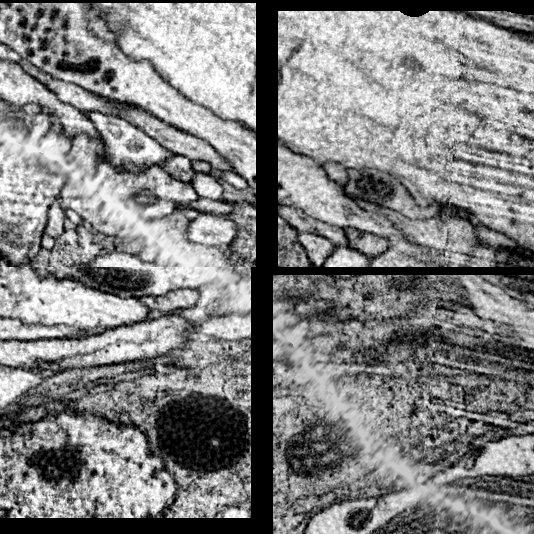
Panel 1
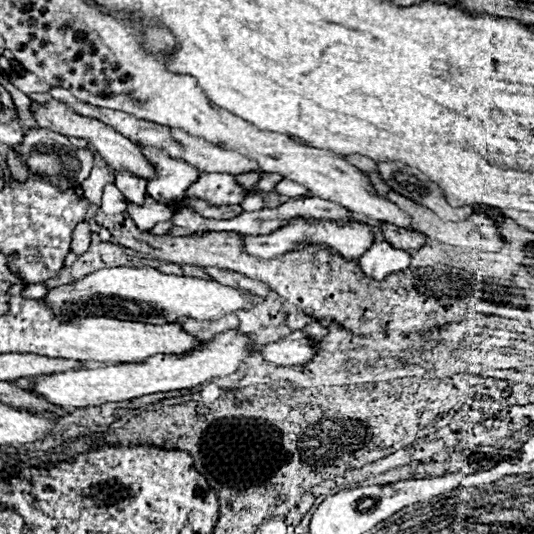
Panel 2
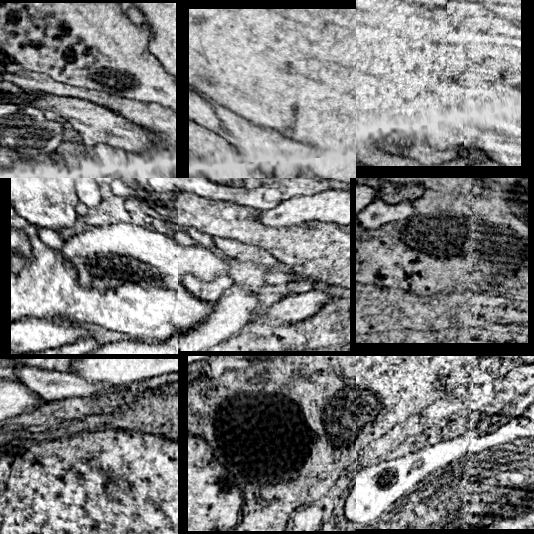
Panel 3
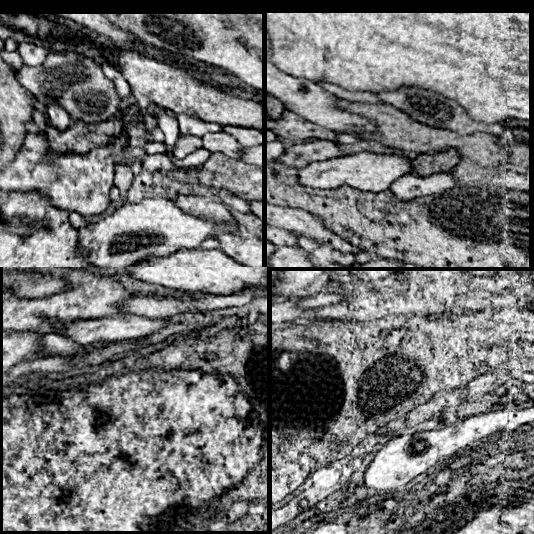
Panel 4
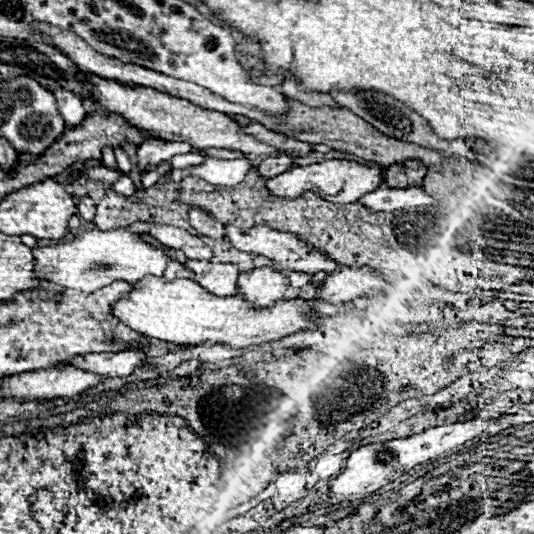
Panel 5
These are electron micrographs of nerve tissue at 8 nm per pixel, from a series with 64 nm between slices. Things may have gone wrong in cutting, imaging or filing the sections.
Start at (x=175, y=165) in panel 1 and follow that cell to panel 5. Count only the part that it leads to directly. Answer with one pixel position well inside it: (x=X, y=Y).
(x=216, y=153)

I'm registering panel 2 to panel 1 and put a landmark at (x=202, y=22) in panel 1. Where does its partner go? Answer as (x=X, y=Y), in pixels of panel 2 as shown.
(x=244, y=38)

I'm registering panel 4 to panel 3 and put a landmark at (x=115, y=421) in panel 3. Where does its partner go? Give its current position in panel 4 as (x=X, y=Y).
(x=148, y=360)

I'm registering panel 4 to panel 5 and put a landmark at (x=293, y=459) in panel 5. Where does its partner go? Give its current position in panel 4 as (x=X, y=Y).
(x=329, y=454)

